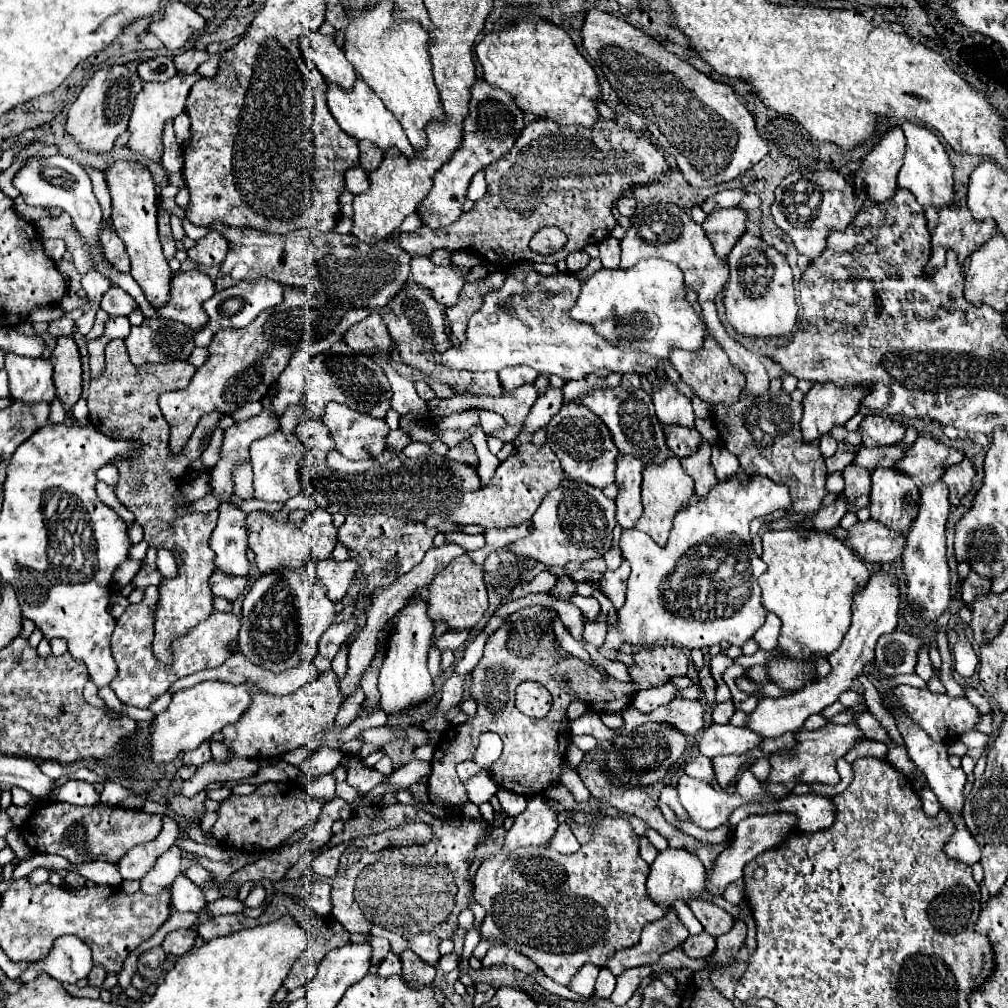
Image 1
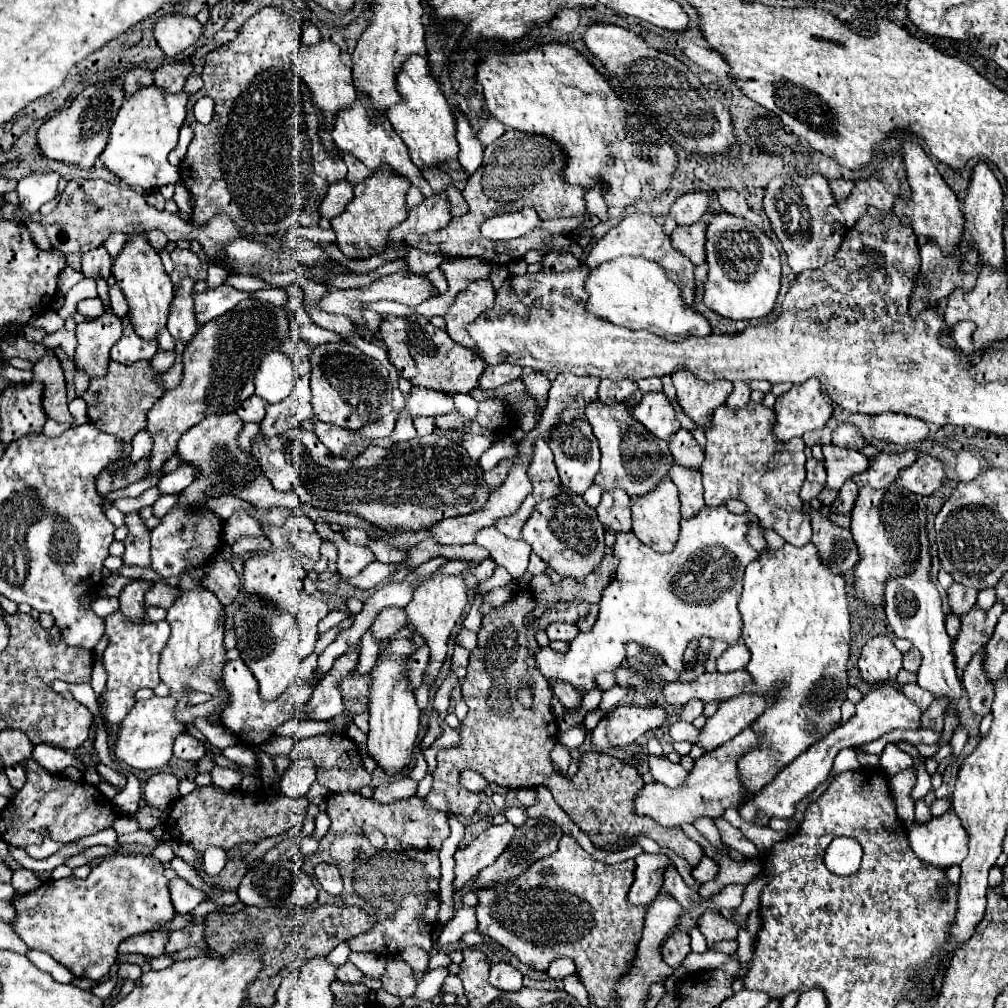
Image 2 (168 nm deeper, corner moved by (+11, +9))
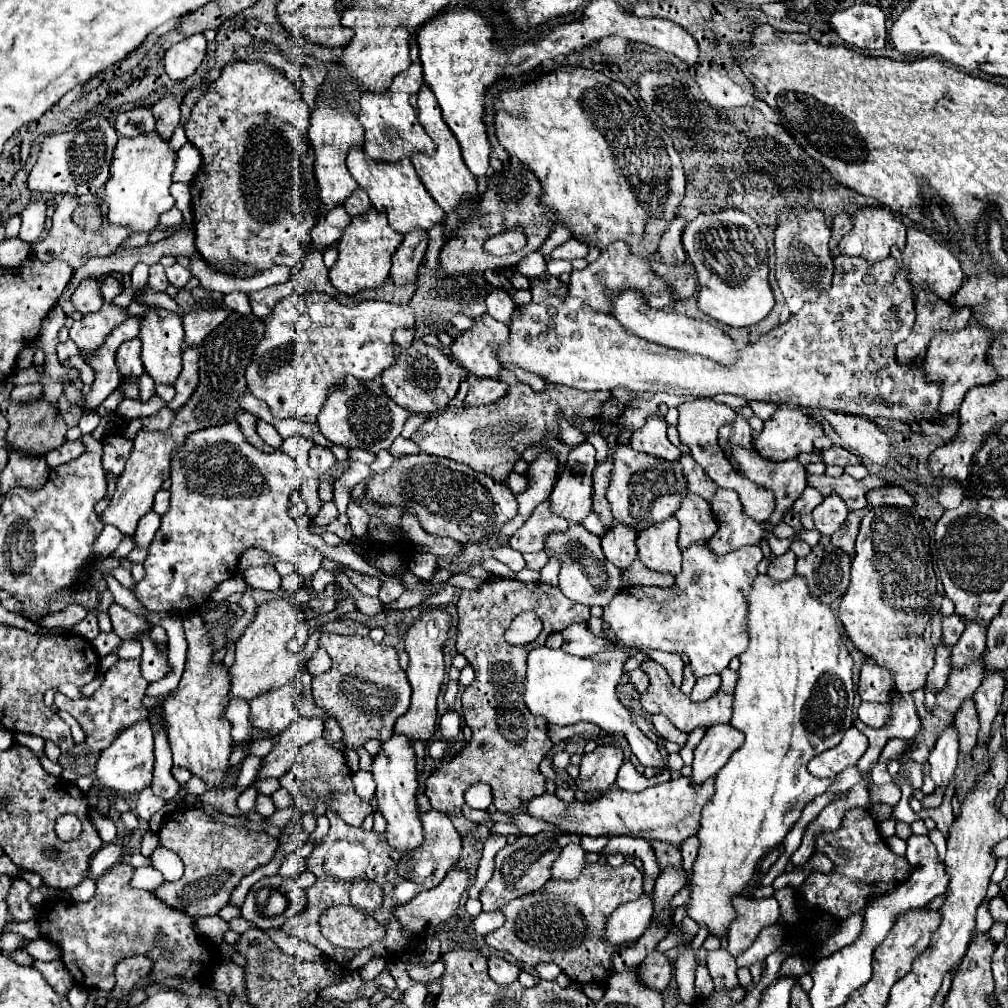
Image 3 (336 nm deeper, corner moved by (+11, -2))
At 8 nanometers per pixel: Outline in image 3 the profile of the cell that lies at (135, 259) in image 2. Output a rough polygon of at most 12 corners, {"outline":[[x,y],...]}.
{"outline":[[154,307],[140,323],[144,371],[174,385],[182,319]]}

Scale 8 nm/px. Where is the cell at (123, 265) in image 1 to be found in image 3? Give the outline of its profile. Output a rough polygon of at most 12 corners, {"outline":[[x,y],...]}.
{"outline":[[96,279],[72,295],[76,311],[94,313],[104,303]]}

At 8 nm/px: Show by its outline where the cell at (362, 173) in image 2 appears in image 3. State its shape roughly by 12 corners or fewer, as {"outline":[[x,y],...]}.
{"outline":[[356,189],[344,203],[350,217],[372,209],[364,189]]}

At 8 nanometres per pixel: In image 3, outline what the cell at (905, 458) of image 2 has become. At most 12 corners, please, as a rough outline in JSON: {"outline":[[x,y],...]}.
{"outline":[[808,475],[808,487],[838,495],[850,511],[866,509],[864,495],[886,485],[878,475],[860,481]]}

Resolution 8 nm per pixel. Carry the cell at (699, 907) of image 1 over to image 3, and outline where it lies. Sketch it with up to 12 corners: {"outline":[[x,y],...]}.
{"outline":[[726,949],[708,951],[716,991],[740,987],[738,967]]}

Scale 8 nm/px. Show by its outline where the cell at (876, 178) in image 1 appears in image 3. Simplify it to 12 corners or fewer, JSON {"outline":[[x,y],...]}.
{"outline":[[860,209],[838,251],[874,263],[902,251],[890,209]]}

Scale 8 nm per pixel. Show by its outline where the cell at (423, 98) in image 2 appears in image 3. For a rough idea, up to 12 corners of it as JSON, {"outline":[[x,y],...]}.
{"outline":[[428,87],[418,119],[436,145],[412,163],[432,199],[454,211],[478,191]]}

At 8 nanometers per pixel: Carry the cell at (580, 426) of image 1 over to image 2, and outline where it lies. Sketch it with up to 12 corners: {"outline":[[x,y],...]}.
{"outline":[[584,418],[552,428],[560,480],[584,494],[600,470],[600,448]]}

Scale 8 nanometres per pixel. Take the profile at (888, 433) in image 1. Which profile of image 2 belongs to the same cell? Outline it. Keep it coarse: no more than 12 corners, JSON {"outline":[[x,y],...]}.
{"outline":[[850,422],[832,432],[832,442],[844,448],[864,448],[868,442]]}

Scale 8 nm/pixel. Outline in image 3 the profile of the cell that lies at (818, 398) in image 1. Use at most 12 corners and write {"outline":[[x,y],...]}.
{"outline":[[778,409],[752,445],[768,461],[812,453],[820,423]]}

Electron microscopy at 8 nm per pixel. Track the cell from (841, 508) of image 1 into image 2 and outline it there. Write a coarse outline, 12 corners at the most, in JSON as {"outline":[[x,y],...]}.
{"outline":[[826,444],[828,488],[860,474],[870,458],[860,450]]}

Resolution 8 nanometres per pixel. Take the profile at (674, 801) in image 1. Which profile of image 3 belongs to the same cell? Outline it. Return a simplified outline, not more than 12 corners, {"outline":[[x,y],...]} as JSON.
{"outline":[[736,897],[738,919],[728,931],[732,957],[754,943],[762,927],[778,923],[774,897]]}

